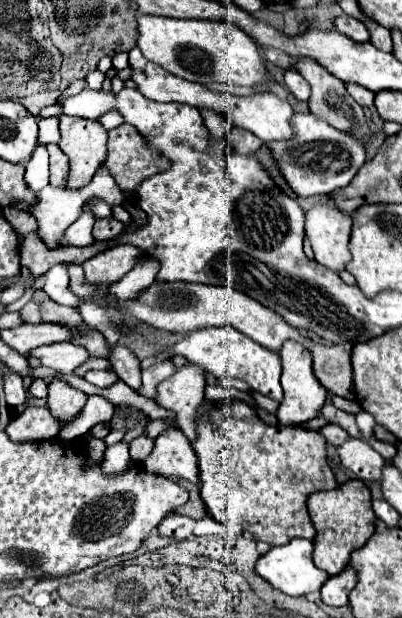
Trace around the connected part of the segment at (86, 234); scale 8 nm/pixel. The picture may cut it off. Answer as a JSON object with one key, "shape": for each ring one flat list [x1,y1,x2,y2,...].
{"shape":[[92,210,90,212,82,212,80,218,66,230,64,238,68,244,72,246,90,246,94,244,94,238,92,238,92,224,94,224,94,214]]}

